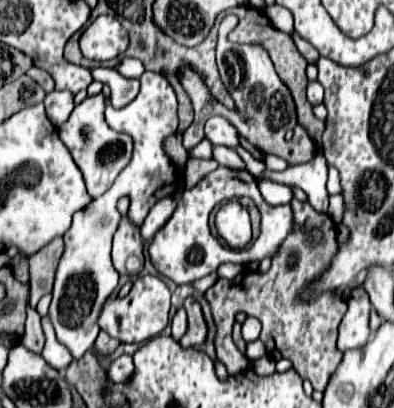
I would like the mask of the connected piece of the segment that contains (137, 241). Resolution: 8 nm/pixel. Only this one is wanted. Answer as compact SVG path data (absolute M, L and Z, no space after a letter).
M126 217L122 219L112 245L112 261L114 269L120 275L138 275L144 267L144 243L140 237L140 229L132 225Z

